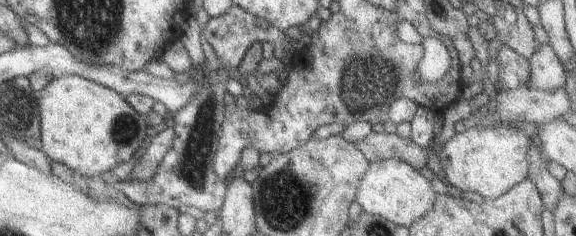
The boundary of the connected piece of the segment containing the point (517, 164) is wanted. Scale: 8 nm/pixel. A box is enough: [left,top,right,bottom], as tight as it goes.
[436,122,531,198]

